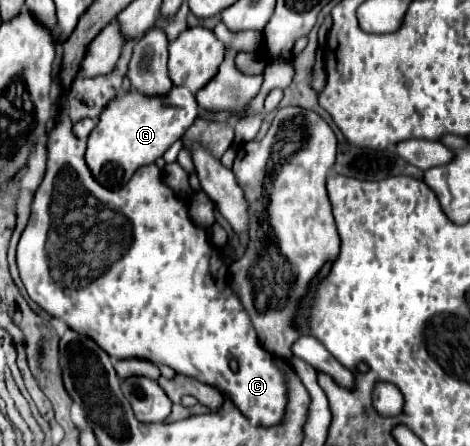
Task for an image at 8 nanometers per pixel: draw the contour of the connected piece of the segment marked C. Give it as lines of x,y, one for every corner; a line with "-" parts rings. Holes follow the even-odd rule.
56,99
56,123
48,133
44,179
34,195
32,215
16,251
20,277
30,299
48,315
62,319
72,331
96,341
114,361
144,359
168,365
180,375
216,387
254,425
280,425
288,405
286,373
258,345
252,321
228,285
228,267
206,229
192,221
188,199
178,197
164,183
156,165
140,167
124,189
104,189
90,177
84,161
86,145
80,145
72,133
72,121
64,111
62,101
-
230,359
238,359
238,371
228,367

